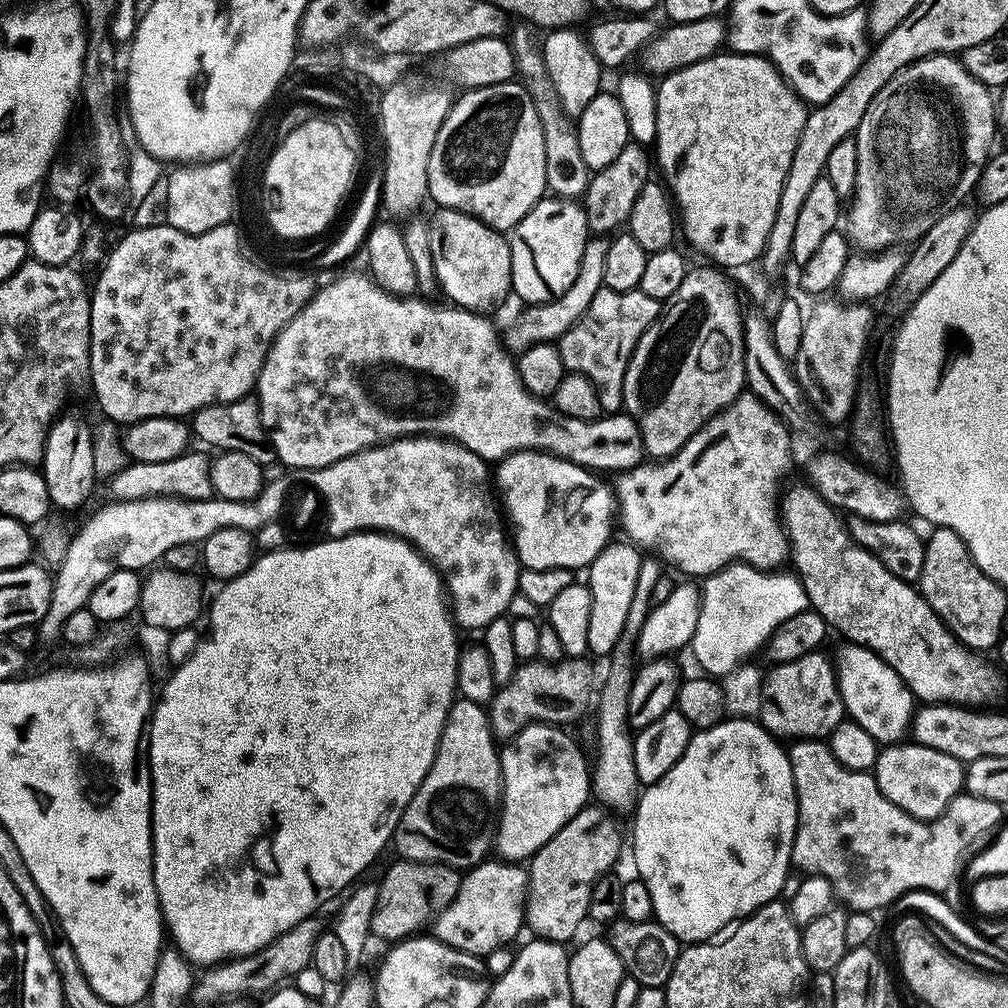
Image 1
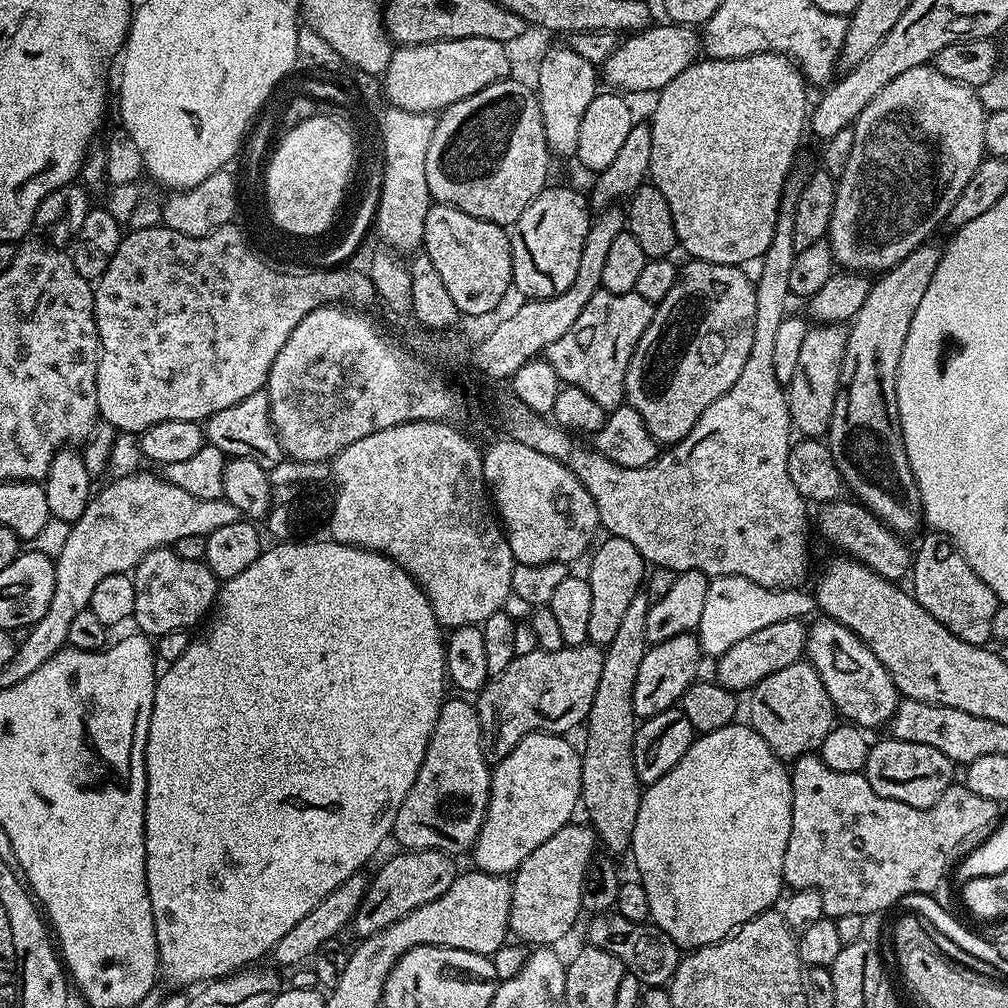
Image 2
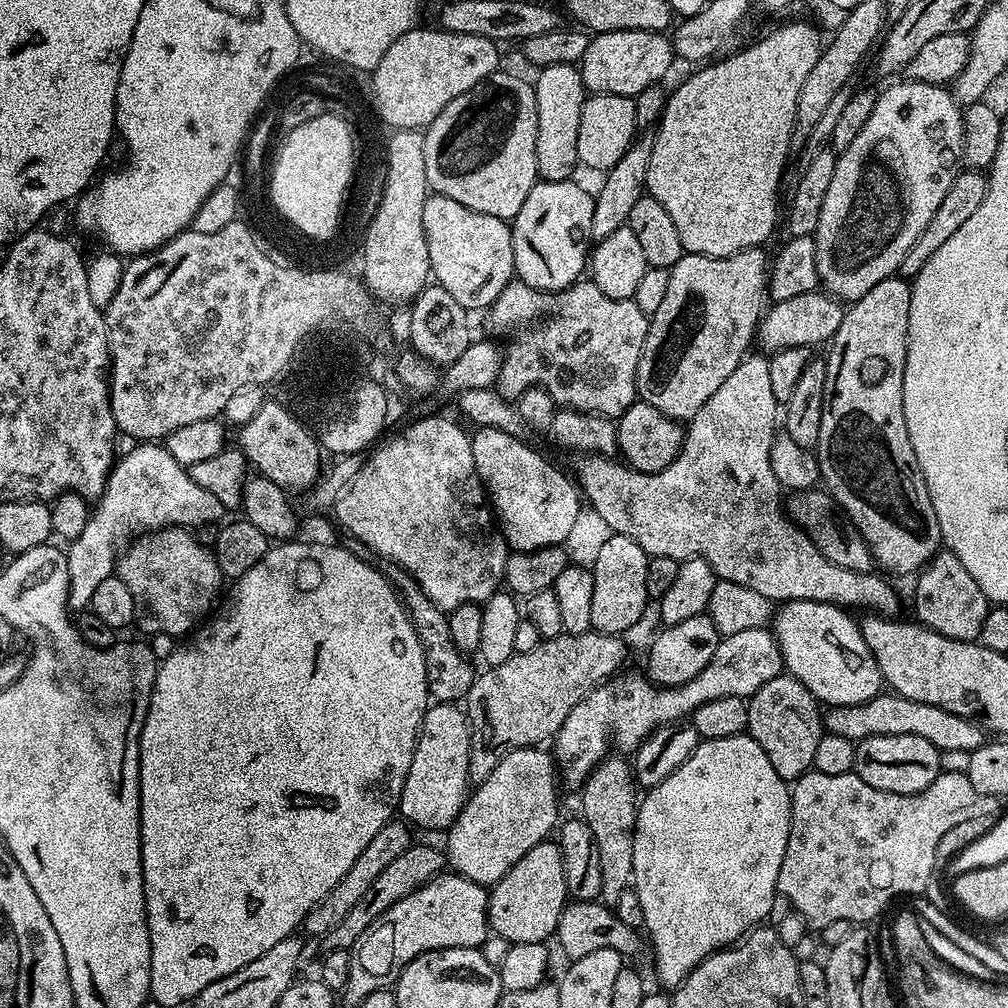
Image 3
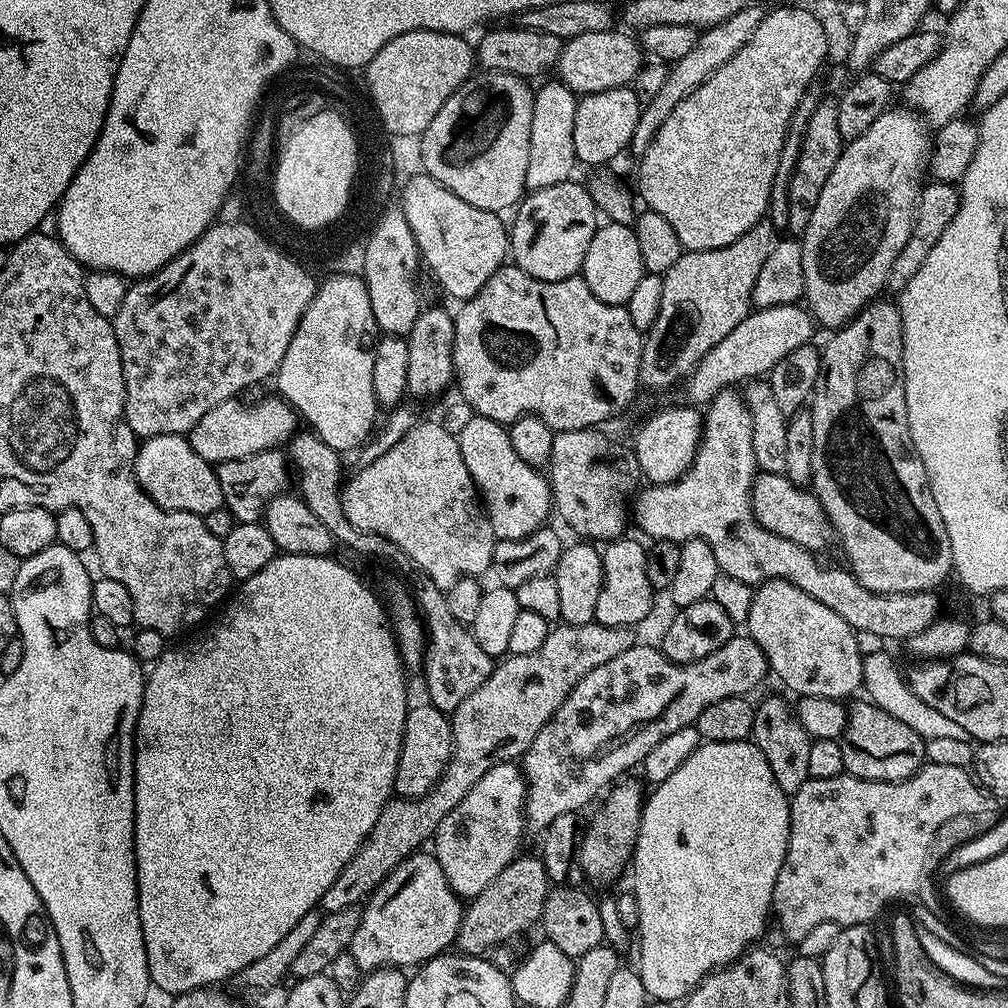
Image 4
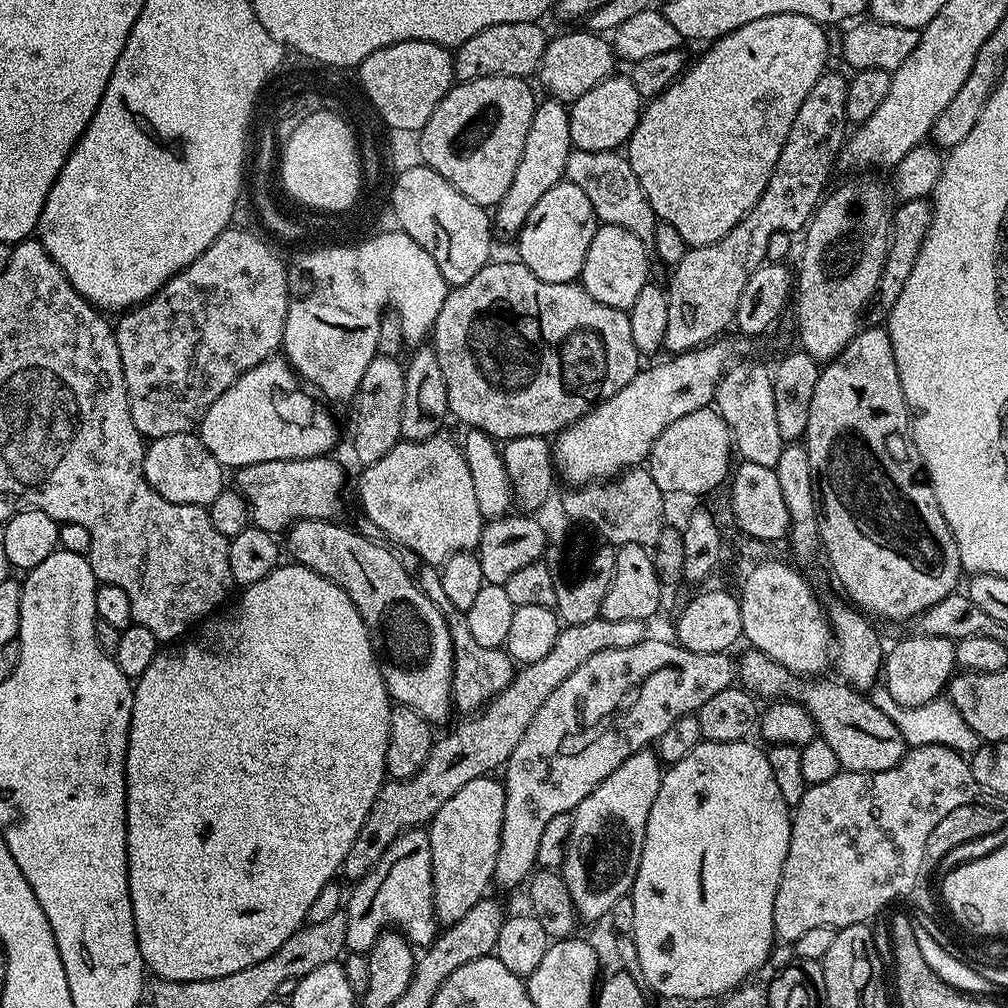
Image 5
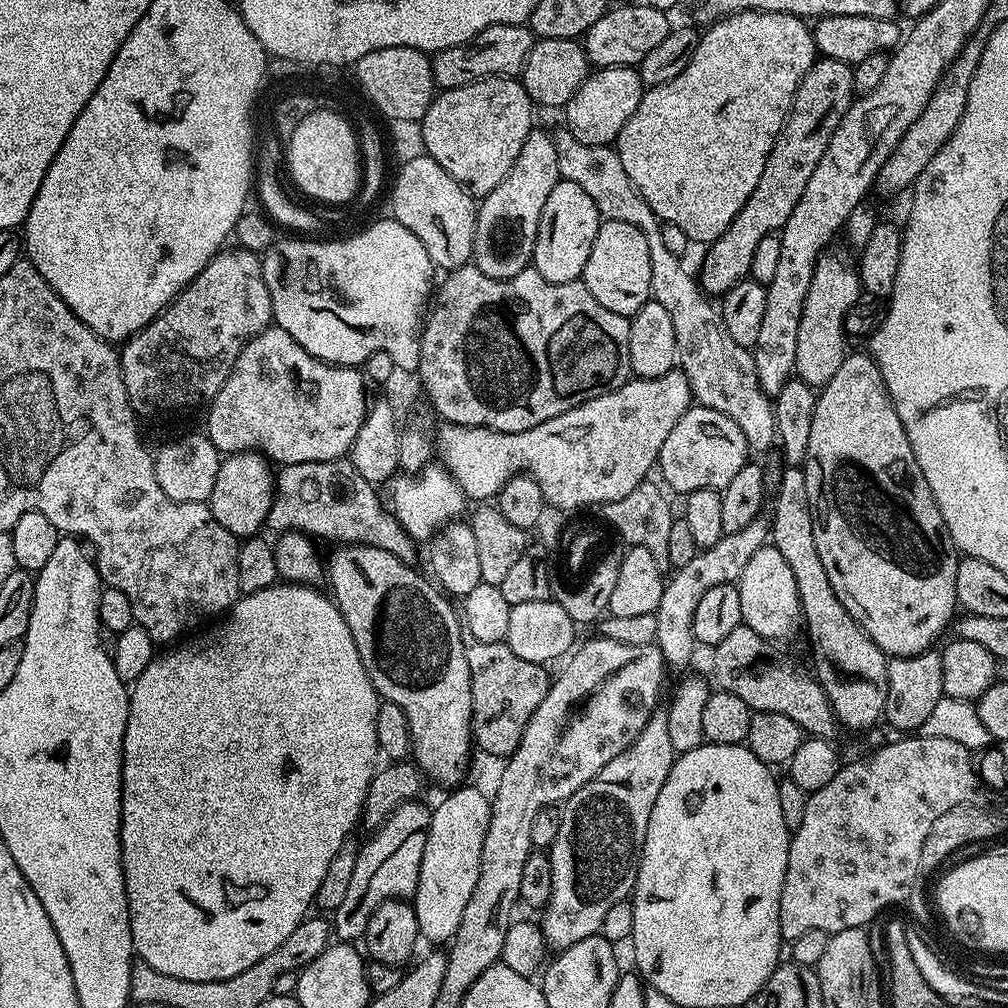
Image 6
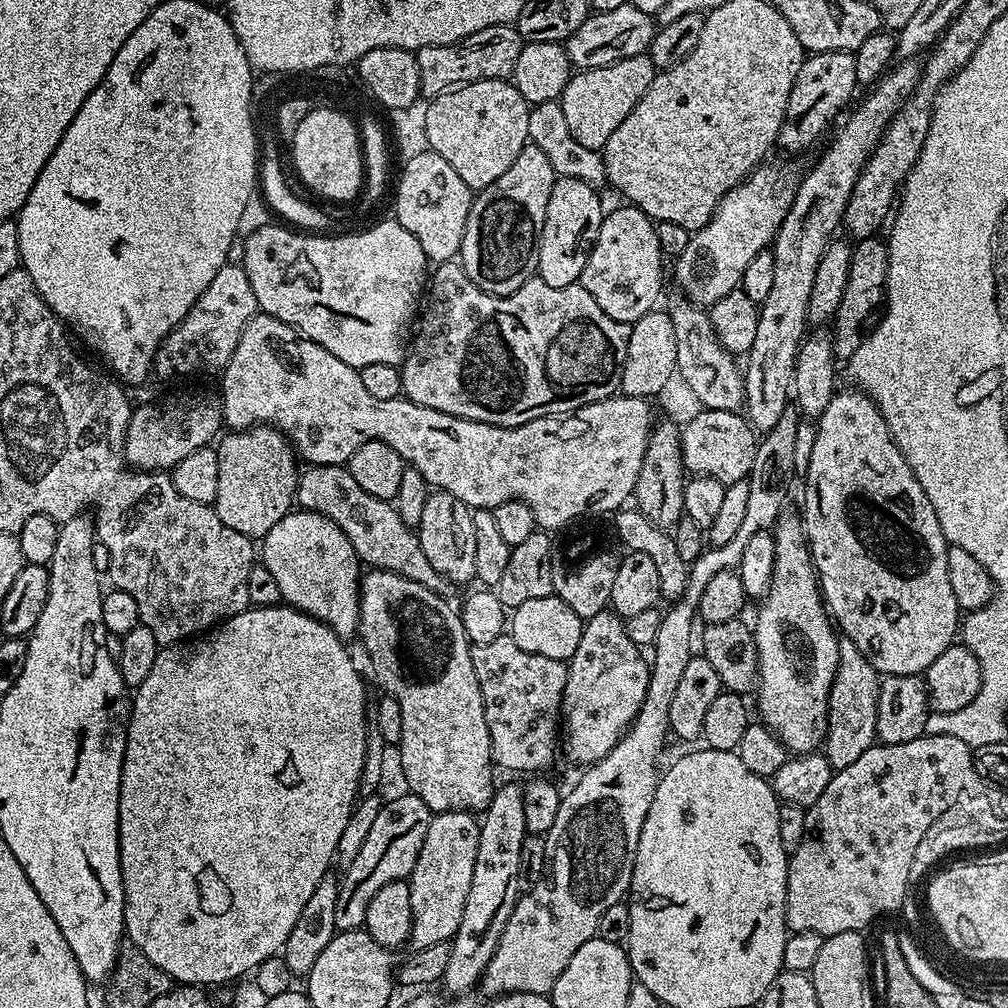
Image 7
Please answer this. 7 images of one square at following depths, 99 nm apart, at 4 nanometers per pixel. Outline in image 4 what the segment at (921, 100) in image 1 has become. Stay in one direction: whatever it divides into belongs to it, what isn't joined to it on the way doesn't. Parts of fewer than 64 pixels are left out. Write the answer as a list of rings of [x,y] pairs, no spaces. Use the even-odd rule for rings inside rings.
[[[889,107],[880,115],[878,122],[874,122],[862,138],[845,143],[838,162],[834,162],[834,170],[830,170],[830,178],[826,178],[826,186],[822,186],[822,195],[800,240],[803,299],[813,321],[827,330],[843,328],[885,291],[890,266],[894,266],[894,258],[898,258],[902,246],[906,246],[906,238],[910,238],[916,200],[929,167],[930,128],[915,111],[896,107]]]

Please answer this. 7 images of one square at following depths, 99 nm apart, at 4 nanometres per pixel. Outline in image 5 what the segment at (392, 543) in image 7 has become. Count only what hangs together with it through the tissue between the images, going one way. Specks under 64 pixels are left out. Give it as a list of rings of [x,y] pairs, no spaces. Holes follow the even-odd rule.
[[[327,455],[301,460],[275,460],[235,469],[234,488],[248,503],[251,527],[280,534],[297,520],[339,517],[340,495],[344,492],[344,468],[332,459],[331,455]]]

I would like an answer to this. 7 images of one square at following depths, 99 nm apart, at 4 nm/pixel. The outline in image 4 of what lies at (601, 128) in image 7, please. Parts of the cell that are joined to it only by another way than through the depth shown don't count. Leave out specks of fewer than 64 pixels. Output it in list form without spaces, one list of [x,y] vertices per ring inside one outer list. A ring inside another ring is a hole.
[[[632,86],[580,96],[574,110],[574,154],[577,161],[581,165],[608,164],[623,148],[625,151],[632,143],[641,107]]]

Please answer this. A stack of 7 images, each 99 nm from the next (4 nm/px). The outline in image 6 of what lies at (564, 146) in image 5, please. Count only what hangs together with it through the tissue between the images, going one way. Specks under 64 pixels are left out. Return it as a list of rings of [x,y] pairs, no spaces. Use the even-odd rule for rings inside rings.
[[[540,126],[533,127],[530,134],[526,134],[526,142],[522,142],[522,150],[518,158],[514,158],[514,166],[510,166],[510,174],[494,186],[479,201],[476,210],[476,229],[474,230],[474,250],[472,260],[486,278],[495,280],[509,280],[514,278],[524,268],[532,264],[534,242],[538,234],[538,222],[542,218],[542,206],[546,206],[546,198],[550,198],[550,190],[560,181],[558,170],[558,150],[554,146],[554,135],[551,131],[543,132]]]

